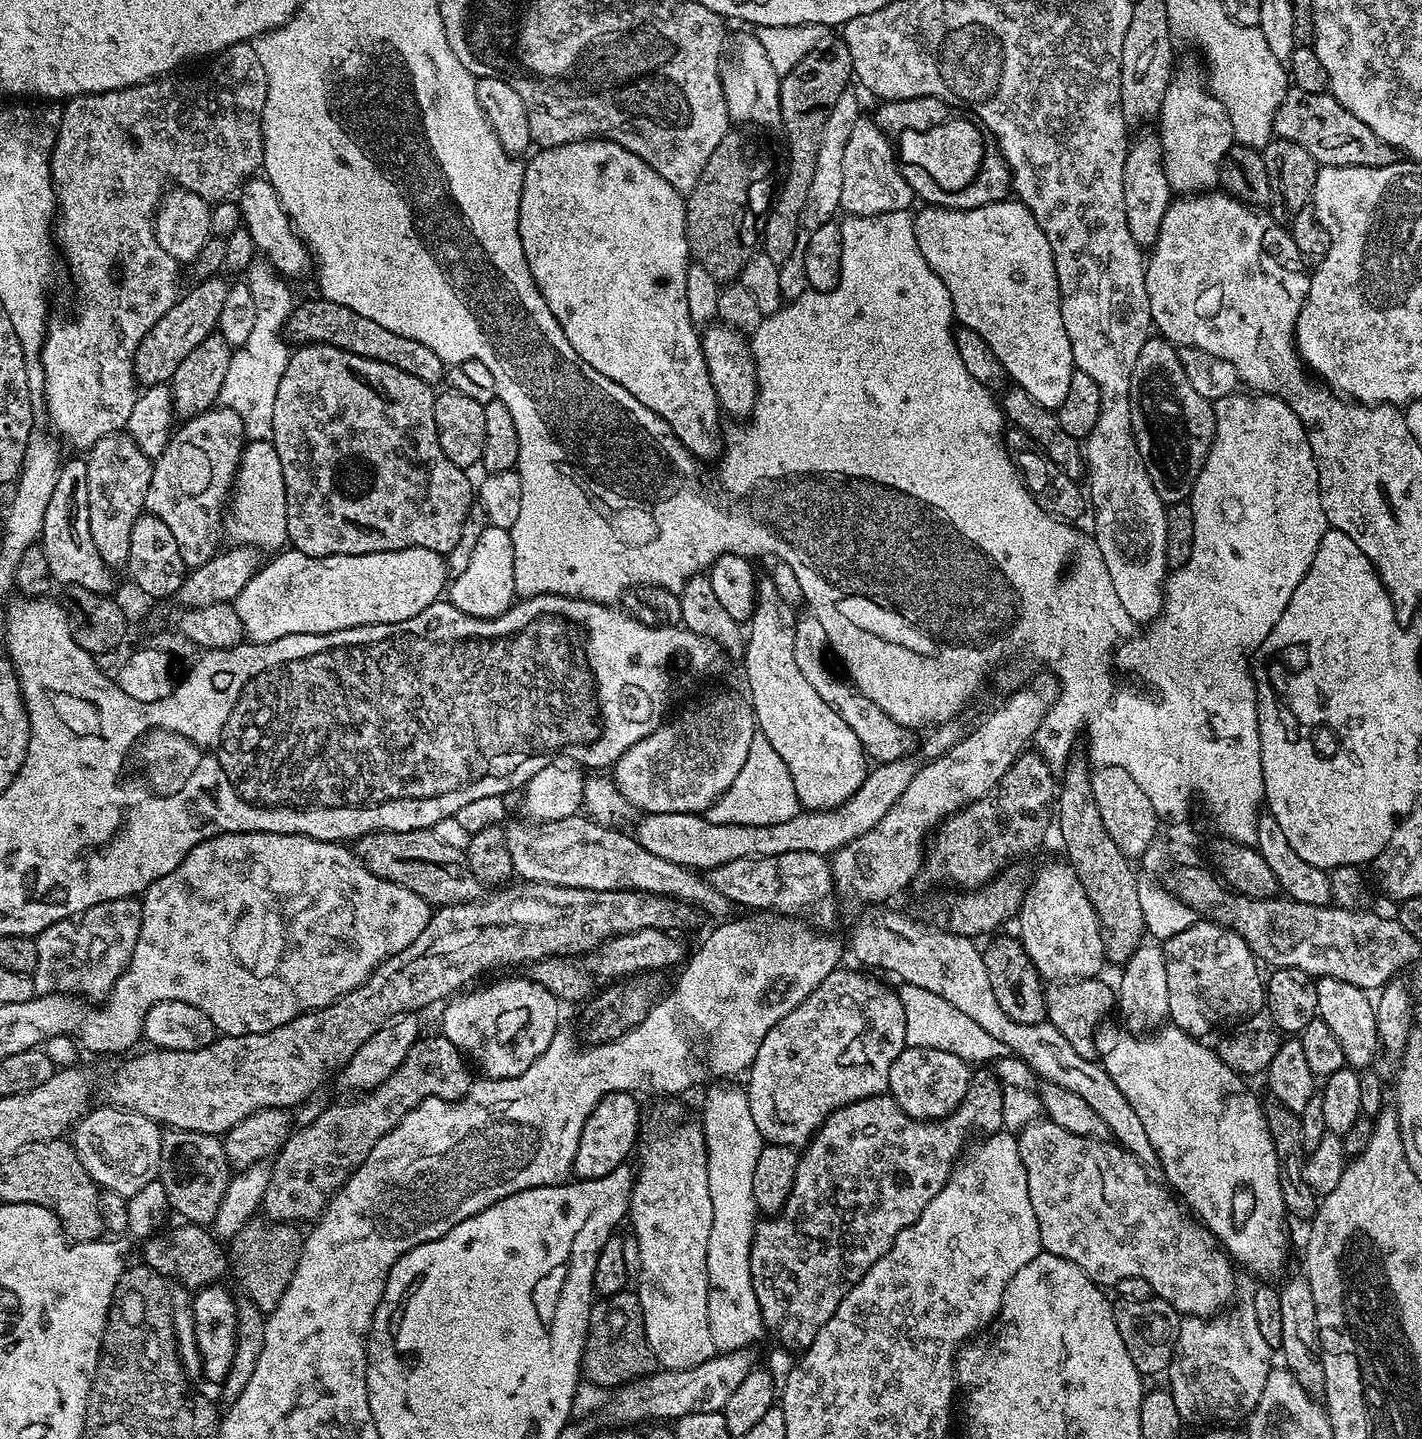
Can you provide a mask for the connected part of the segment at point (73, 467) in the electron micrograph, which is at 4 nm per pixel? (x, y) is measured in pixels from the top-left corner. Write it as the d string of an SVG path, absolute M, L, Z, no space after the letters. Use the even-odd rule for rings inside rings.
M65 459L60 466L58 486L50 494L50 506L46 506L44 525L40 540L50 566L53 581L60 586L82 586L91 592L111 593L113 573L106 567L103 558L94 546L88 529L88 499L86 498L87 459Z

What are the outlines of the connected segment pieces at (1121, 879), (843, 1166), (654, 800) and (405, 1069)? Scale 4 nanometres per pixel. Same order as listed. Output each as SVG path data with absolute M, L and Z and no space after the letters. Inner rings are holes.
M1076 754L1069 759L1068 763L1063 765L1062 772L1064 772L1064 780L1062 776L1062 783L1058 788L1058 820L1060 816L1060 836L1064 839L1064 848L1068 851L1066 856L1067 863L1072 865L1072 869L1078 874L1078 878L1082 882L1082 886L1086 890L1086 894L1090 898L1090 902L1094 906L1094 910L1098 914L1098 922L1100 923L1100 933L1104 939L1104 954L1109 965L1116 964L1116 966L1123 966L1134 954L1134 950L1138 950L1138 946L1145 939L1146 931L1143 922L1141 903L1138 900L1138 873L1132 869L1133 861L1129 857L1122 854L1122 850L1118 850L1118 846L1114 846L1114 838L1110 838L1110 833L1107 832L1106 826L1102 826L1102 817L1098 814L1098 805L1094 802L1094 794L1092 793L1092 773L1093 769L1090 767L1089 761L1083 755Z
M980 1066L973 1071L970 1086L966 1086L966 1098L942 1120L910 1118L891 1094L862 1098L828 1115L815 1137L799 1153L798 1174L784 1209L761 1219L752 1239L750 1272L754 1294L758 1294L765 1329L772 1331L783 1347L803 1350L812 1345L818 1330L838 1310L842 1298L882 1254L891 1250L894 1238L906 1226L918 1222L930 1198L946 1186L954 1165L973 1139L972 1132L991 1134L1004 1128L1003 1088L995 1071Z
M720 692L717 696L708 696L705 700L682 709L676 720L669 719L661 724L646 738L634 742L634 746L630 746L626 754L616 759L615 784L633 809L644 814L707 813L714 801L731 786L734 778L738 778L738 770L742 770L746 763L746 754L750 754L750 742L754 742L758 734L756 715L751 703L741 696L735 696L732 692Z
M442 1034L436 1036L425 1035L416 1041L412 1048L406 1054L404 1061L390 1074L383 1082L377 1084L375 1088L365 1091L357 1100L344 1100L341 1104L332 1104L329 1108L324 1108L305 1128L300 1128L289 1135L280 1151L276 1153L271 1161L269 1174L269 1184L266 1186L266 1192L262 1205L262 1212L269 1220L277 1222L300 1222L296 1220L315 1221L322 1213L324 1208L331 1202L332 1196L341 1186L354 1174L362 1162L374 1150L374 1146L410 1110L414 1110L423 1100L430 1096L443 1097L445 1094L449 1100L461 1100L470 1090L474 1082L473 1069L463 1052L459 1052Z

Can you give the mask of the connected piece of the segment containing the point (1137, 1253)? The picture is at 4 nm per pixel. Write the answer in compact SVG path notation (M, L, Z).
M1039 1118L1031 1124L1025 1124L1018 1132L1018 1139L1022 1154L1022 1166L1026 1166L1026 1186L1030 1190L1030 1203L1034 1205L1034 1218L1038 1218L1038 1234L1040 1235L1040 1247L1043 1251L1054 1254L1058 1258L1066 1258L1068 1262L1074 1262L1074 1266L1078 1266L1095 1284L1101 1286L1115 1286L1122 1278L1146 1278L1146 1282L1150 1282L1153 1293L1159 1299L1170 1302L1174 1306L1174 1310L1185 1317L1202 1316L1207 1318L1215 1316L1233 1303L1232 1295L1236 1292L1236 1280L1232 1277L1231 1266L1233 1267L1233 1265L1224 1249L1220 1247L1216 1237L1207 1228L1197 1223L1195 1219L1189 1218L1187 1220L1184 1217L1185 1209L1177 1203L1173 1193L1159 1179L1156 1181L1152 1177L1153 1173L1138 1163L1125 1148L1121 1148L1119 1144L1109 1142L1104 1138L1070 1134L1070 1130L1062 1130L1062 1126L1058 1126L1053 1120L1047 1118Z

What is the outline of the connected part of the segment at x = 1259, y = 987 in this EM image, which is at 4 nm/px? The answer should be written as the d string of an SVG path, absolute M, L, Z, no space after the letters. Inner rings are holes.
M1204 918L1163 941L1162 947L1166 958L1166 986L1170 990L1168 1020L1186 1034L1197 1038L1207 1037L1207 1032L1212 1032L1223 1024L1235 1025L1247 1021L1244 1020L1247 1016L1252 1016L1259 1008L1261 1011L1265 1007L1266 980L1263 975L1260 977L1261 965L1246 942L1239 939L1231 928L1223 928L1221 924L1214 924Z

